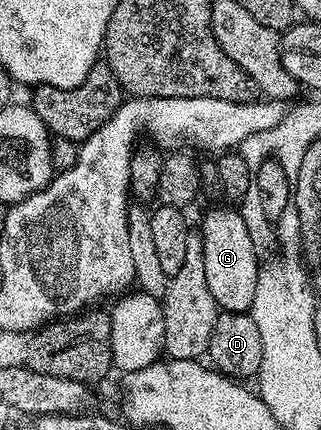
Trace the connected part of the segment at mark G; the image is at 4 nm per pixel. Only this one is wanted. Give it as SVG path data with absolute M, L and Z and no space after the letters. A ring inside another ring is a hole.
M212 206L212 211L203 219L201 234L205 253L205 278L209 284L209 293L213 293L213 301L217 301L219 308L223 311L250 312L261 258L255 252L255 239L246 221L225 206Z

